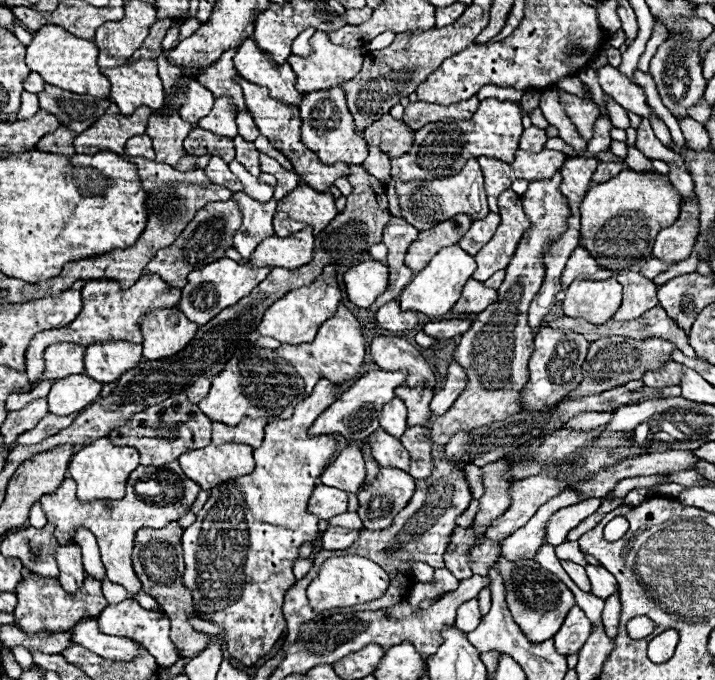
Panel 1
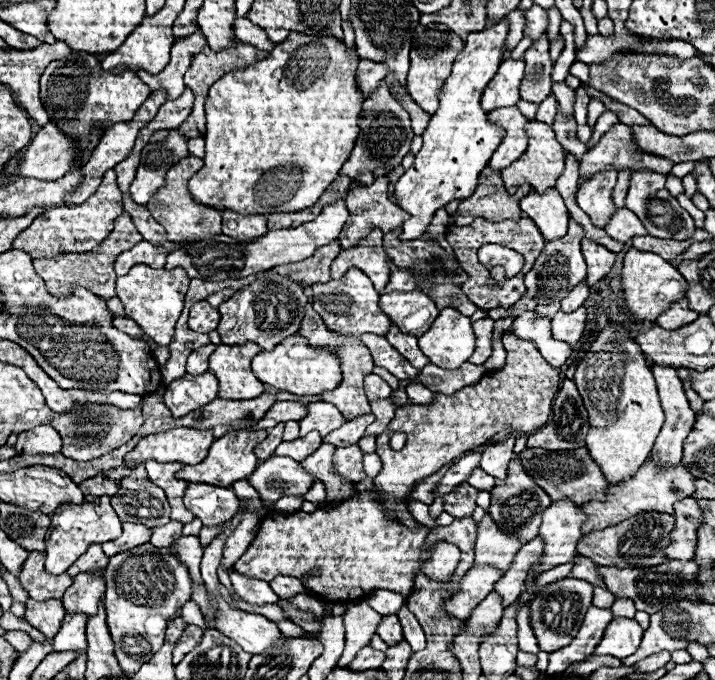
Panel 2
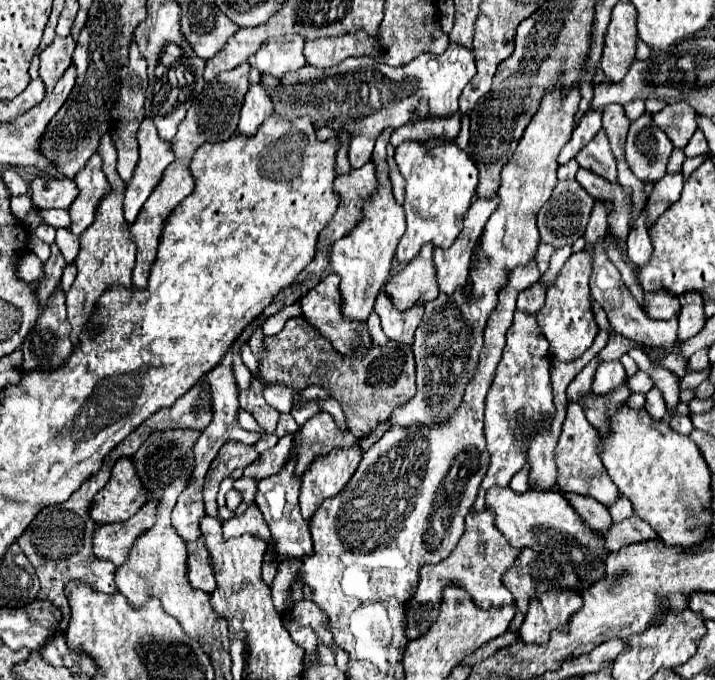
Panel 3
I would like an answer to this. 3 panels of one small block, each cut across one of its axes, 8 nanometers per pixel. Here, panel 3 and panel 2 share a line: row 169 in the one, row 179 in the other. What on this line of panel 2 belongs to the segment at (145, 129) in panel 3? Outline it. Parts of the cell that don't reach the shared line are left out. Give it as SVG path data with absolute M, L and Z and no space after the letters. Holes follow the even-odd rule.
M168 130L166 140L150 142L142 150L136 180L130 186L130 196L138 204L146 204L156 190L164 186L166 172L188 156L188 138L178 130Z

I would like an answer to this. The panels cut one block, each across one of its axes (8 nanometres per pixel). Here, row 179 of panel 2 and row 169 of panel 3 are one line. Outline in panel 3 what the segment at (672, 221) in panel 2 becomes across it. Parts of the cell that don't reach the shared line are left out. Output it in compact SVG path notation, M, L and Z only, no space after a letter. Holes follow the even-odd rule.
M642 114L630 124L626 138L626 162L640 180L658 182L666 174L666 164L672 152L672 142L656 124L650 114Z

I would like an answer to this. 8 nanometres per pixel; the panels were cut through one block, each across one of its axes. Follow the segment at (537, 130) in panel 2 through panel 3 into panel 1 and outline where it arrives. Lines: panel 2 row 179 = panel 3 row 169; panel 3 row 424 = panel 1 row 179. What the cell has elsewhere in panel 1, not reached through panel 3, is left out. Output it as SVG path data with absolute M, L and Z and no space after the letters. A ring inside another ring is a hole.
M486 98L480 102L474 116L470 120L458 120L454 130L452 130L452 120L432 122L416 130L412 148L400 158L392 158L392 178L400 178L402 182L446 178L458 174L464 162L478 156L488 156L502 162L514 162L520 130L524 128L522 128L522 108L518 102L508 102L508 100L500 102L496 98Z

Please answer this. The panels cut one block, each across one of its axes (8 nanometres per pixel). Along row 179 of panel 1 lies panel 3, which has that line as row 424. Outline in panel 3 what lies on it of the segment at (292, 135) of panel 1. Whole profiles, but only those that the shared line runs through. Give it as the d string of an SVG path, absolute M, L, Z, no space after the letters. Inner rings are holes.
M318 412L306 424L298 428L294 434L294 444L290 448L290 458L296 458L296 476L302 476L314 456L326 454L338 446L354 444L354 436L350 430L342 430L334 416L328 412Z

